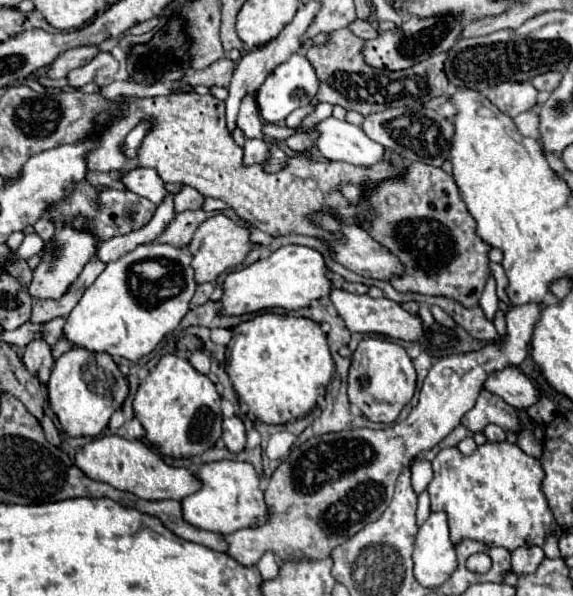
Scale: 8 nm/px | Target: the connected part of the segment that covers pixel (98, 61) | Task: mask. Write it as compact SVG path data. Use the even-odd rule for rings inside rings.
M99 52L89 64L75 68L69 72L69 84L79 88L87 82L93 82L97 86L111 84L115 80L115 74L119 70L119 62L113 58L111 52Z

